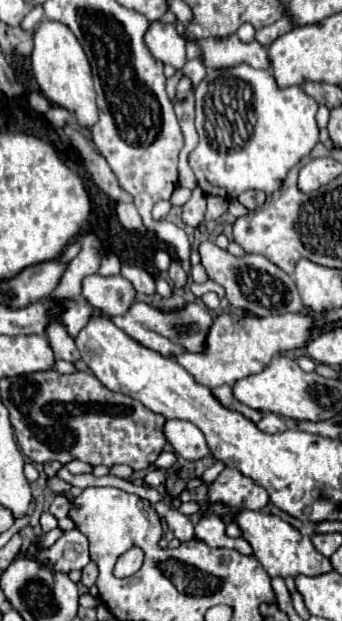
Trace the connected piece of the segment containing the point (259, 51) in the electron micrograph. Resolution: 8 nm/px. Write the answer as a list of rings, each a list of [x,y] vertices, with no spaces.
[[[237,34],[225,38],[201,38],[195,40],[201,48],[201,62],[207,68],[235,68],[239,64],[249,64],[253,68],[269,68],[269,58],[265,56],[265,46],[259,42],[245,44]]]

